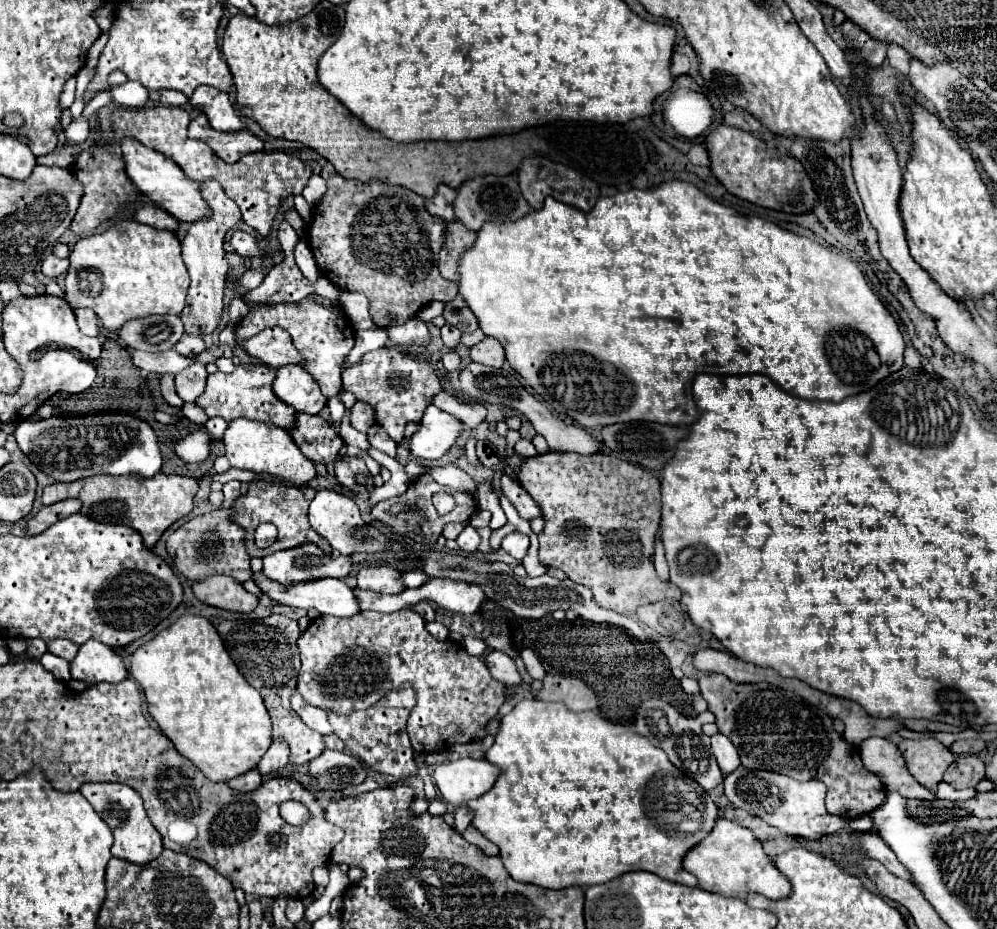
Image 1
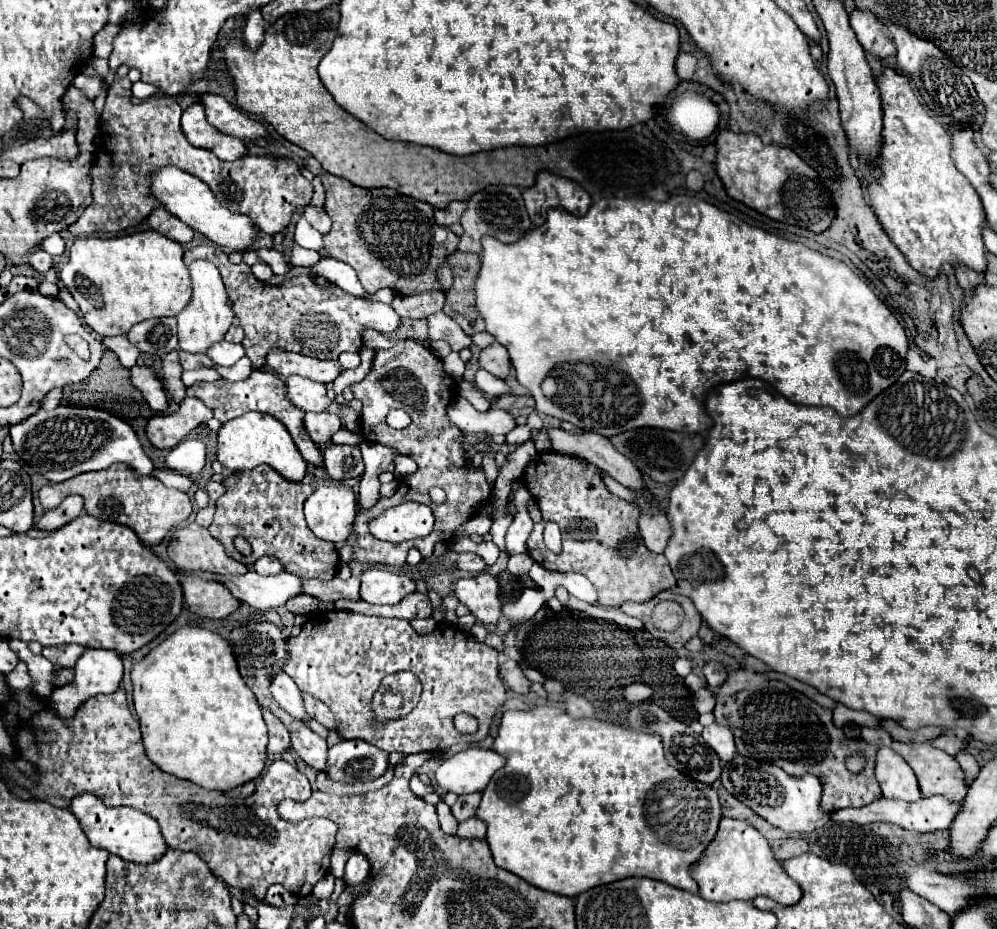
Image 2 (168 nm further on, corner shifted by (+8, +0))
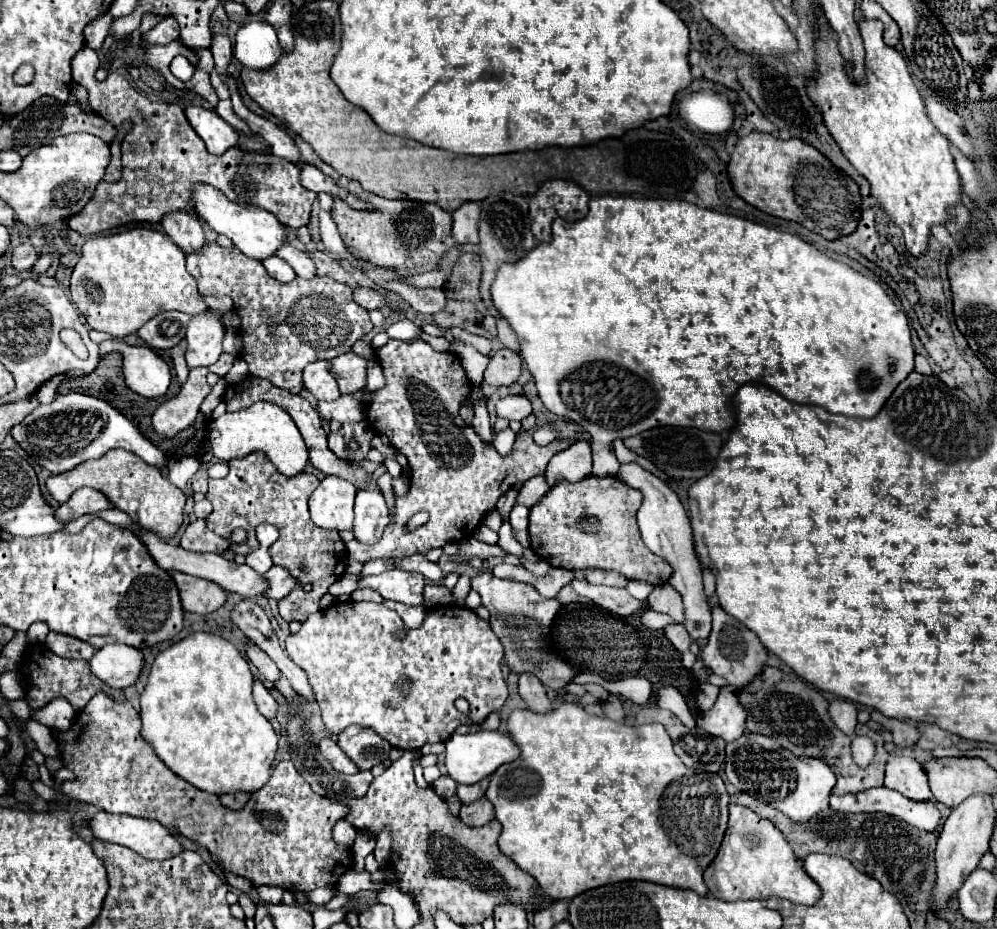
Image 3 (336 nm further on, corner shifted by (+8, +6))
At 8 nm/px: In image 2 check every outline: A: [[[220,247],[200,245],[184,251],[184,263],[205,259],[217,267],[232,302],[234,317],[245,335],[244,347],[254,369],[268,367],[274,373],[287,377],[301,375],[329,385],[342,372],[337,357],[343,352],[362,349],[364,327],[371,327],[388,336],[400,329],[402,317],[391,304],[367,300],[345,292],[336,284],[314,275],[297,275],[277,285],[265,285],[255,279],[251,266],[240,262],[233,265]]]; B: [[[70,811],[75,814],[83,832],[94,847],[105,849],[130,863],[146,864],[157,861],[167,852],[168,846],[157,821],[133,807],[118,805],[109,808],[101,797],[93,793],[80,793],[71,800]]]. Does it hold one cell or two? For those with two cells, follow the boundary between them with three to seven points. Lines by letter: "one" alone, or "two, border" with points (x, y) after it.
A: two, border (335, 360), (321, 359), (300, 352), (274, 347), (265, 355), (266, 366)
B: one

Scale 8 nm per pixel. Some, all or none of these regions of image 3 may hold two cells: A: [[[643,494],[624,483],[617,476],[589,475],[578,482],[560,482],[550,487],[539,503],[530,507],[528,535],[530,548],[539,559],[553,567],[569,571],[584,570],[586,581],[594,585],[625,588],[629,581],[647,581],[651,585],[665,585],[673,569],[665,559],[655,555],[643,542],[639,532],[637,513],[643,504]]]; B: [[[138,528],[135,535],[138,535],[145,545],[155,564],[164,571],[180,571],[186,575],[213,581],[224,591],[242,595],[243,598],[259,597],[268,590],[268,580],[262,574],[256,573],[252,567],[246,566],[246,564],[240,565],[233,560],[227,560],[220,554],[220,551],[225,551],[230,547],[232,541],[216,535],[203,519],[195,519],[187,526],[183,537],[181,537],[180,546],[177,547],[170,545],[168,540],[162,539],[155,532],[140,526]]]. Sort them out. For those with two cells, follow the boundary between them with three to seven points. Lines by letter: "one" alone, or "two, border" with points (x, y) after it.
A: two, border (584, 570), (587, 568), (614, 570), (621, 573), (628, 581)
B: two, border (180, 546), (198, 552), (216, 552), (219, 554)

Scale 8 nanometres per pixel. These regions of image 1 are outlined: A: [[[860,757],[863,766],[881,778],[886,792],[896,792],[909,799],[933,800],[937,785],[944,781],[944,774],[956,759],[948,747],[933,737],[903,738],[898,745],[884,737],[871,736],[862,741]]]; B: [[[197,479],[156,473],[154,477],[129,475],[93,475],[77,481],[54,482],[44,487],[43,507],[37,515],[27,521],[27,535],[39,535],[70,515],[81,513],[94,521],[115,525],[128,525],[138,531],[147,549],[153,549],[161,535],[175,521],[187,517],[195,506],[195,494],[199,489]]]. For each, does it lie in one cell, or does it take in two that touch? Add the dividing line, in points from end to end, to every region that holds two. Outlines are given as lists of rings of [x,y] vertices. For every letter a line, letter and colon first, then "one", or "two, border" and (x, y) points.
A: two, border (898, 745), (908, 771), (933, 794)
B: two, border (43, 506), (64, 498), (76, 497), (81, 501), (80, 511)

